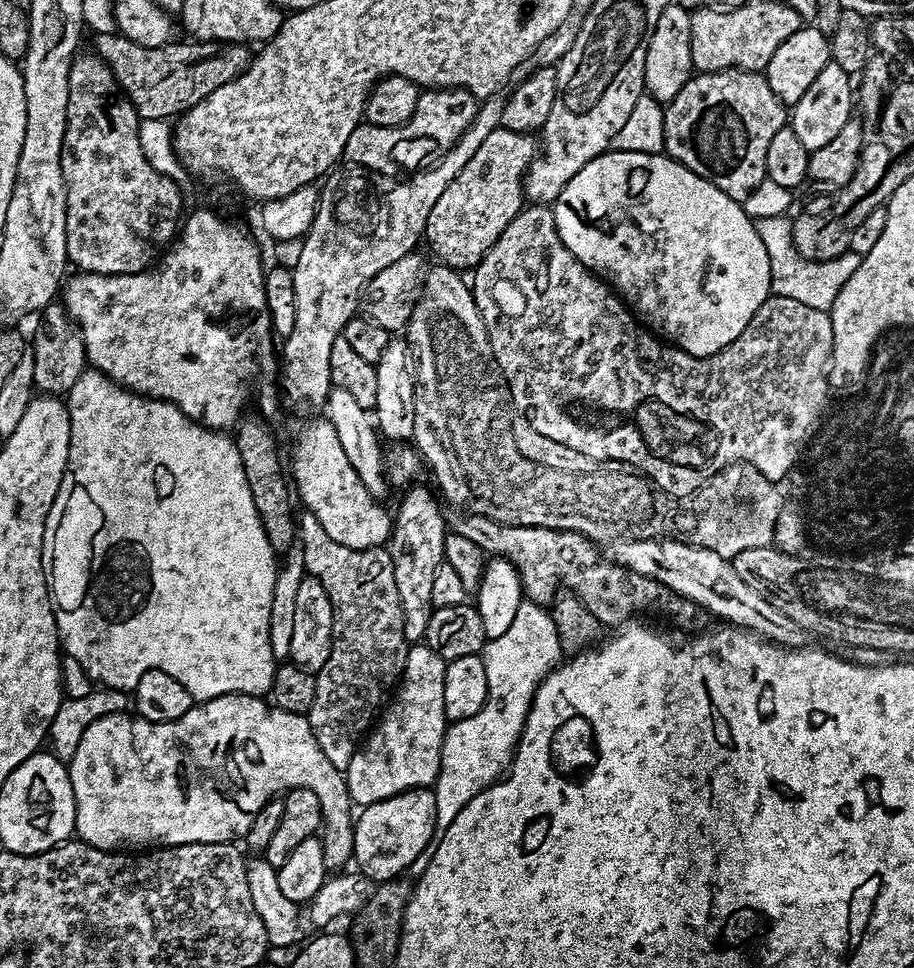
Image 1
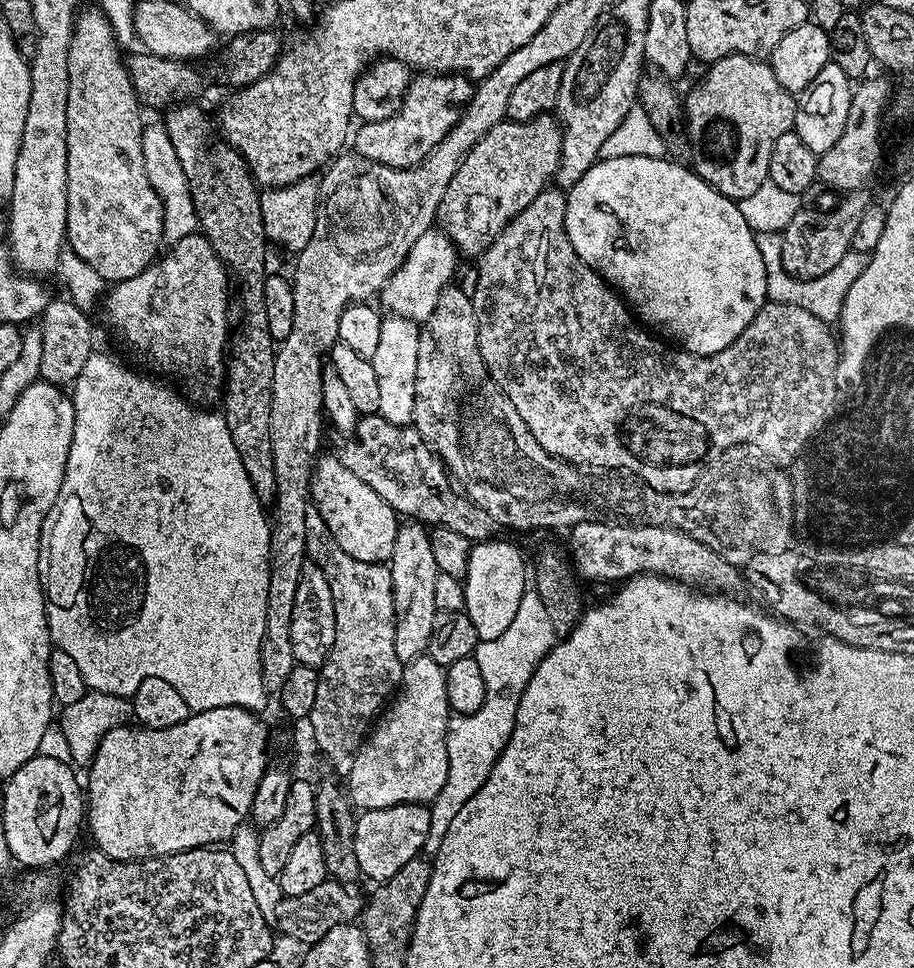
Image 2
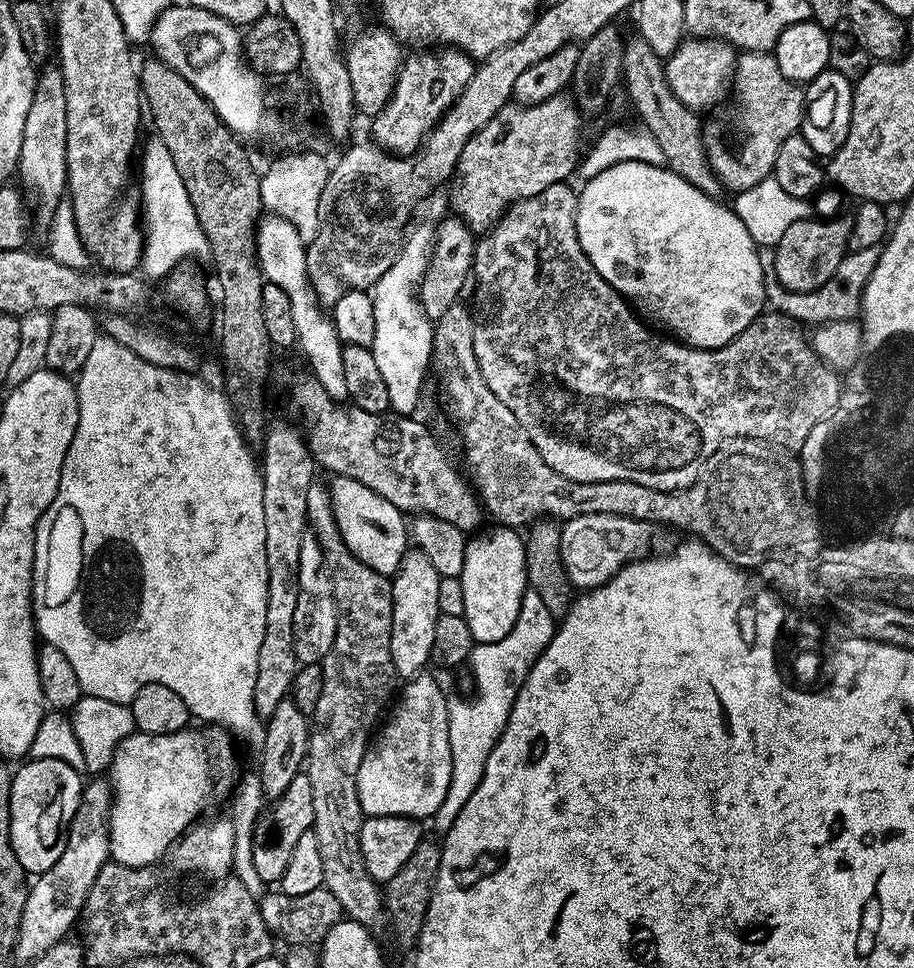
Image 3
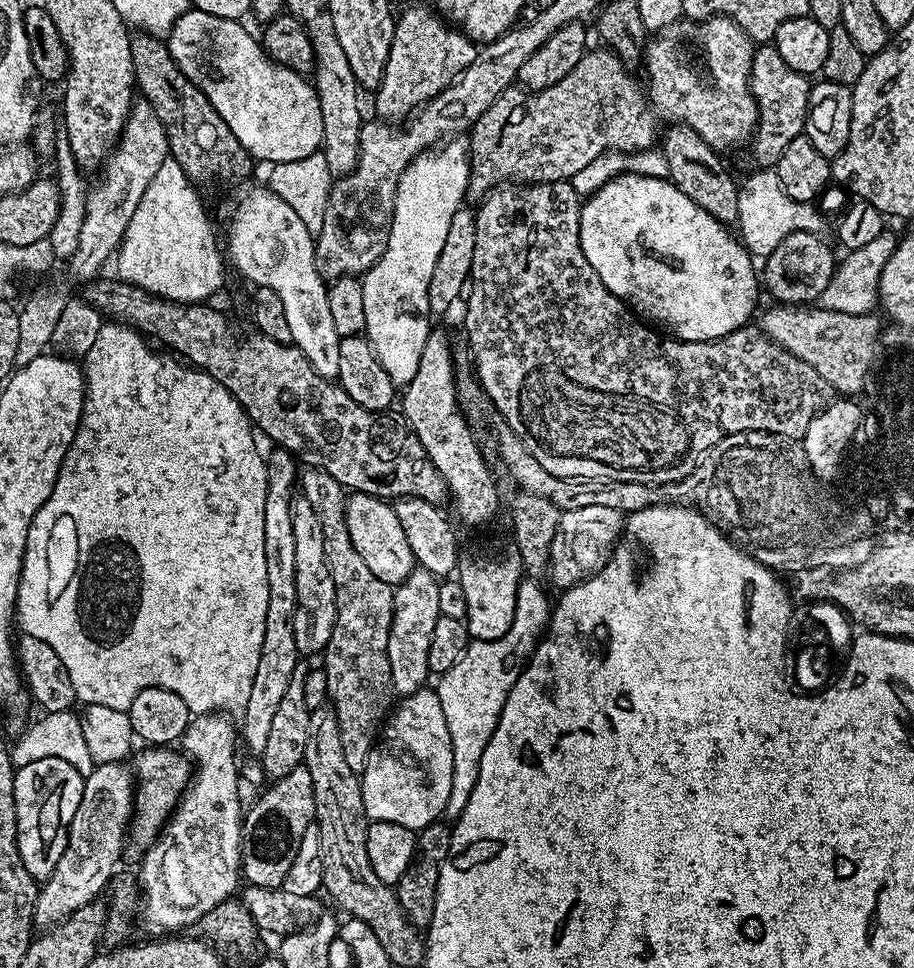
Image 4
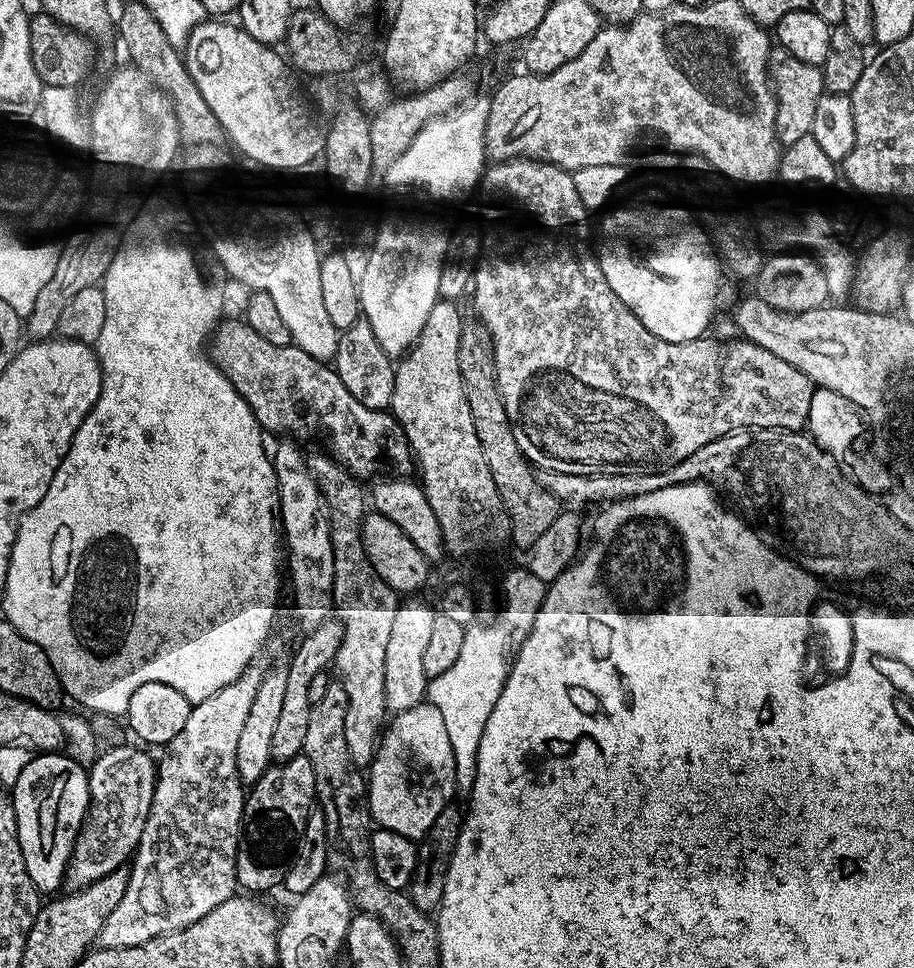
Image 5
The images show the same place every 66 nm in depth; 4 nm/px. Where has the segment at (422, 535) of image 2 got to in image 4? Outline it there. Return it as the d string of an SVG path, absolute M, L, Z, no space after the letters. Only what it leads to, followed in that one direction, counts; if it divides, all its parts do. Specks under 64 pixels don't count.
M419 566L400 584L395 585L392 594L392 629L388 639L390 678L392 691L397 697L410 696L429 683L430 638L434 625L441 616L438 610L440 580L434 574Z

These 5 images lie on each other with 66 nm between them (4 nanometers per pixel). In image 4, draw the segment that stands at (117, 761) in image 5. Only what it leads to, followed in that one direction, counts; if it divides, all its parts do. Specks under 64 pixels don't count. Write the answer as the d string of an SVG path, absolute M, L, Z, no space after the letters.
M127 763L98 764L91 774L84 777L82 802L78 810L74 810L74 818L68 827L66 850L62 850L62 858L58 858L58 866L49 874L48 879L39 885L36 893L35 923L41 929L47 930L53 924L61 924L70 914L74 914L82 906L93 903L96 896L108 883L113 883L112 875L120 864L120 855L126 848L126 837L130 832L132 814L134 811L134 772Z

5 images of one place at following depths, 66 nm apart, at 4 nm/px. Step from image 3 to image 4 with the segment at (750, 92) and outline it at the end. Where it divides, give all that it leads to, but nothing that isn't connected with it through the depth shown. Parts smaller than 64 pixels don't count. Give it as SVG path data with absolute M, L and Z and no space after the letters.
M764 42L752 53L752 69L748 79L756 106L760 109L758 127L751 141L750 149L756 155L761 169L771 169L782 158L782 150L794 142L794 138L804 135L804 123L808 117L808 103L812 93L809 77L798 70L790 70L778 54L775 43Z

